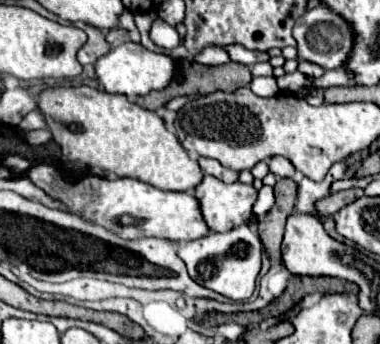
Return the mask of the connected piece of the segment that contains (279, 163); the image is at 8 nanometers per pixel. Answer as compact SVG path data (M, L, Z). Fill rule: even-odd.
M271 157L271 159L267 161L267 165L269 165L269 171L271 171L273 175L279 175L279 177L297 177L297 171L295 171L295 167L291 165L289 159Z

